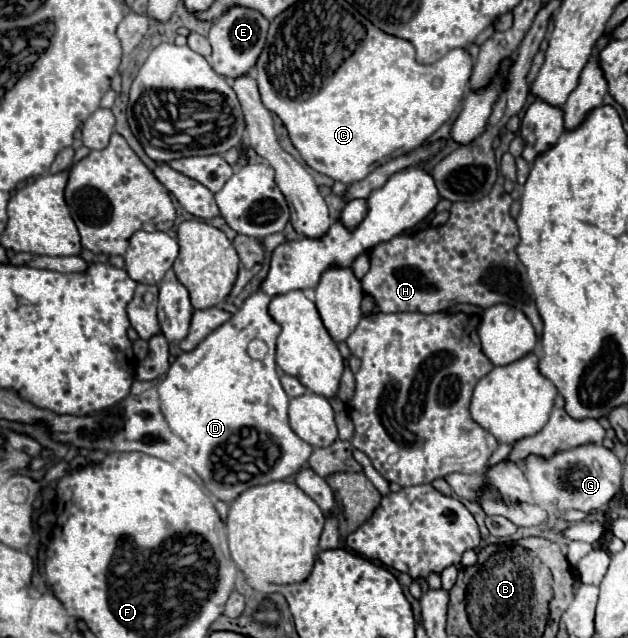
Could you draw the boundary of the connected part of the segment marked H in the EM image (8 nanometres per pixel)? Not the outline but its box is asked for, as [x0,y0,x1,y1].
[360,184,542,336]

